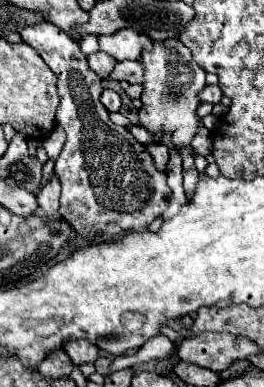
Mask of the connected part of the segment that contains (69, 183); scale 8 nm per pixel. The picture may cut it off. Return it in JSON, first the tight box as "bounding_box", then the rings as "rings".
{"bounding_box":[20,23,172,243],"rings":[[[54,23],[26,27],[20,35],[58,77],[60,107],[56,121],[66,131],[66,143],[56,161],[56,175],[62,183],[62,219],[92,243],[118,239],[128,231],[144,231],[168,209],[168,197],[172,195],[166,183],[168,175],[154,165],[148,149],[126,127],[110,121],[110,111],[100,103],[102,79],[90,69],[78,41]]]}

